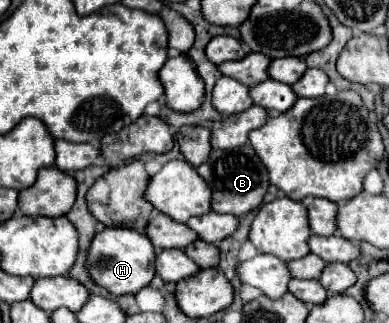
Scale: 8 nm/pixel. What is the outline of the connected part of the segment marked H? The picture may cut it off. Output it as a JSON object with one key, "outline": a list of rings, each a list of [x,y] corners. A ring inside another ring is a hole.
{"outline":[[[104,228],[96,232],[96,236],[90,242],[88,254],[86,254],[86,270],[92,282],[106,288],[114,296],[122,294],[136,294],[140,288],[148,286],[154,278],[152,264],[154,264],[156,252],[152,244],[148,244],[148,238],[138,234],[130,228]]]}

